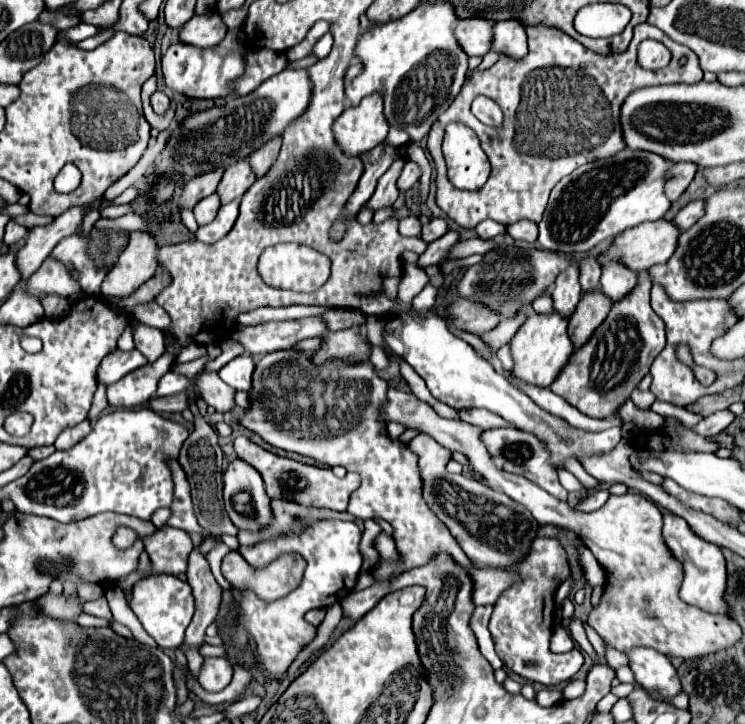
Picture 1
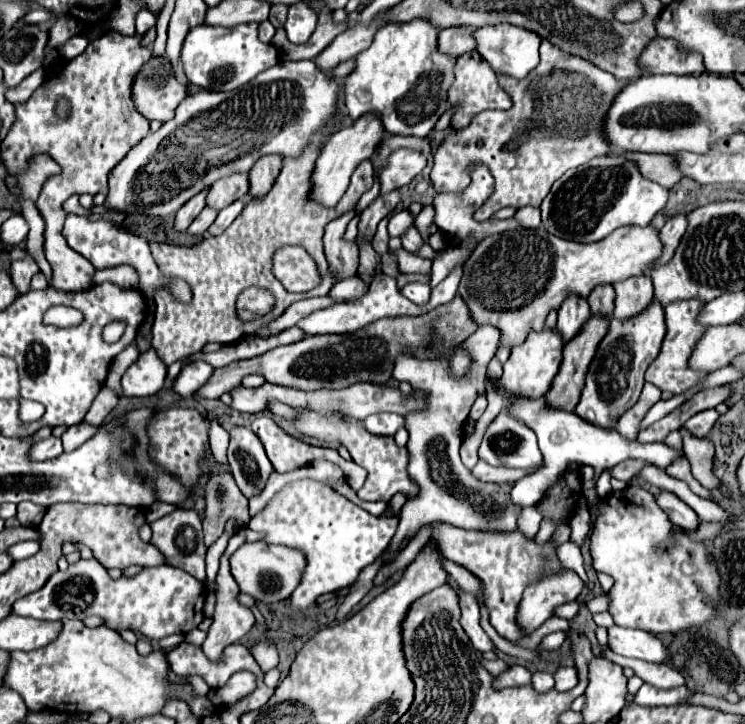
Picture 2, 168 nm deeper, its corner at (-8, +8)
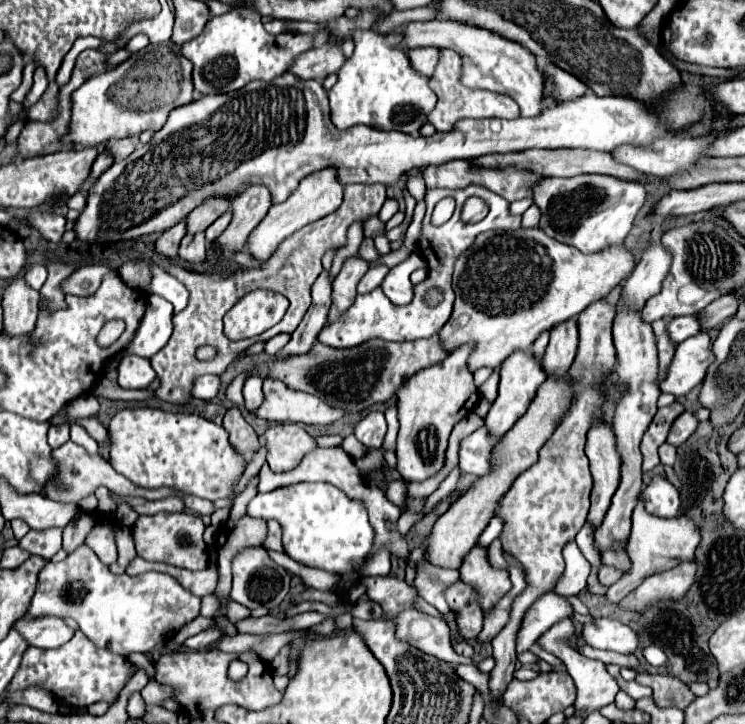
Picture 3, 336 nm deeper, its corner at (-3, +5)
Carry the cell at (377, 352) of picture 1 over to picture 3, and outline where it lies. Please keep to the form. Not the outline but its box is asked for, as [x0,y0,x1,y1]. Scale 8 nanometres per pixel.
[396,342,478,482]

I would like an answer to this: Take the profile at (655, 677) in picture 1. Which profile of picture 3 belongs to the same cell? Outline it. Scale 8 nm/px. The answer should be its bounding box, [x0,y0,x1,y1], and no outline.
[582,618,640,654]

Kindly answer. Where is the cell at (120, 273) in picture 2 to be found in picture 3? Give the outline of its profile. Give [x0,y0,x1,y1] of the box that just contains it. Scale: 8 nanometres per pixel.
[64,264,112,296]

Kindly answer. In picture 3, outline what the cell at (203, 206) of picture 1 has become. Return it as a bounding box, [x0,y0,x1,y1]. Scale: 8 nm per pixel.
[178,232,206,262]

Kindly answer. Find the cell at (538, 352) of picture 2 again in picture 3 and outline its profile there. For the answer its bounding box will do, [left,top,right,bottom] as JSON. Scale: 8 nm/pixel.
[486,350,546,434]

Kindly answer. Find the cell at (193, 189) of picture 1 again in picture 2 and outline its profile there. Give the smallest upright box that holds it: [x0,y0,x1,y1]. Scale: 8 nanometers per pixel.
[173,189,207,231]

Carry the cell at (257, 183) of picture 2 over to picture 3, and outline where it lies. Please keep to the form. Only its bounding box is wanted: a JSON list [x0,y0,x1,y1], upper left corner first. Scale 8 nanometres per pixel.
[218,184,272,252]

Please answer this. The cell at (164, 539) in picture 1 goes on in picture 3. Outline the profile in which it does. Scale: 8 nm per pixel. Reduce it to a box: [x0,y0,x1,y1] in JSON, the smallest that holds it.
[132,512,208,570]

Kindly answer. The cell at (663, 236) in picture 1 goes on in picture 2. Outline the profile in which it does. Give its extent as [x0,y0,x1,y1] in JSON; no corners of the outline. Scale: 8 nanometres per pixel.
[459,227,661,347]

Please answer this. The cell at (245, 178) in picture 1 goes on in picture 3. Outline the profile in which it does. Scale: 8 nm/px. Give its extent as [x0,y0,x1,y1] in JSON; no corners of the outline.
[186,198,230,234]

